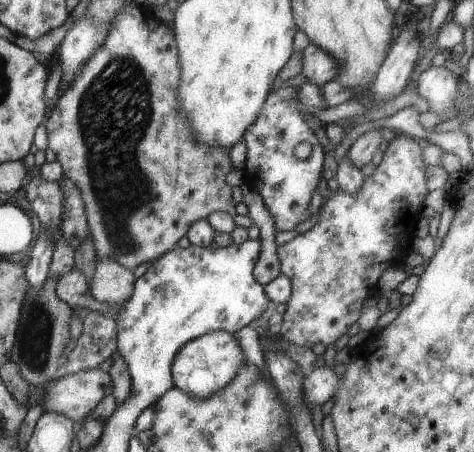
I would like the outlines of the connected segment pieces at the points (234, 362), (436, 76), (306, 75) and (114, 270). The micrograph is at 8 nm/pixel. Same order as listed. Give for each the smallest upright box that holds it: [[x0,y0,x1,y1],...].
[[170,332,246,400],[417,65,458,120],[299,43,339,86],[89,258,133,304]]

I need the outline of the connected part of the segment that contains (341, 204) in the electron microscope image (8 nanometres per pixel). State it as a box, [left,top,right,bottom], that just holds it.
[275,134,428,350]

